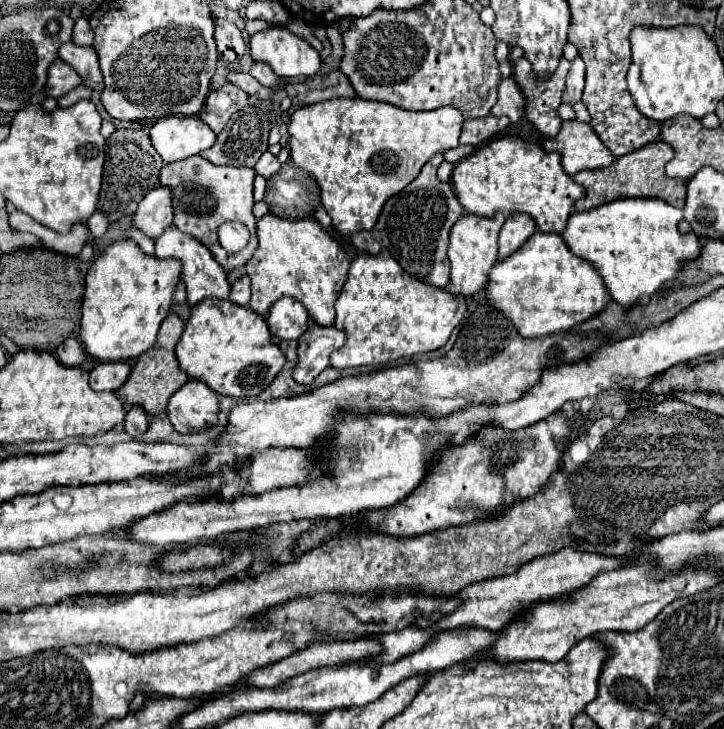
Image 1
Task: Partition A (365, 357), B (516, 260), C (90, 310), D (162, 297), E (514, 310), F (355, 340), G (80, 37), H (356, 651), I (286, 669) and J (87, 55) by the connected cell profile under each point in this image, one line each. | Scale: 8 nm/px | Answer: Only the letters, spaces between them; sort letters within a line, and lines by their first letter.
A F
B E
C D
G
H I
J

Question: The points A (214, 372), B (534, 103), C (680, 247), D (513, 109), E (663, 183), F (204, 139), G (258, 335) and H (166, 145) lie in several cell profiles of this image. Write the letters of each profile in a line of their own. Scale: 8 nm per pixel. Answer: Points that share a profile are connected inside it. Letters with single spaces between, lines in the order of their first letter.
A G
B
C
D
E
F H

